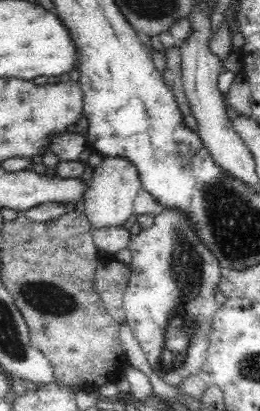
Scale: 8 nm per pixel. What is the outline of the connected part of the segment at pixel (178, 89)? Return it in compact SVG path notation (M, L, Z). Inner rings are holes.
M173 46L173 48L165 50L165 58L167 58L167 70L163 72L165 84L167 84L167 88L173 90L173 96L177 100L181 112L185 116L193 116L191 104L189 104L185 88L183 88L183 58L181 58L181 48Z

